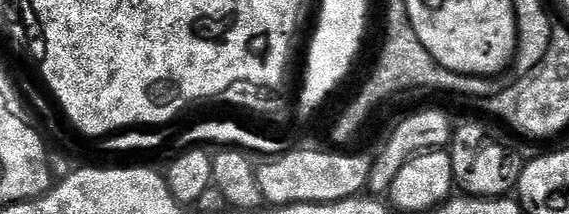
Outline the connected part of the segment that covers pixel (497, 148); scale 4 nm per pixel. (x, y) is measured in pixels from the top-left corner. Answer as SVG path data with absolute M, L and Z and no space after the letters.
M470 120L462 125L459 123L454 129L454 138L448 151L452 158L455 185L465 195L502 198L517 189L524 156L518 153L516 145L501 140L488 125L478 120Z

